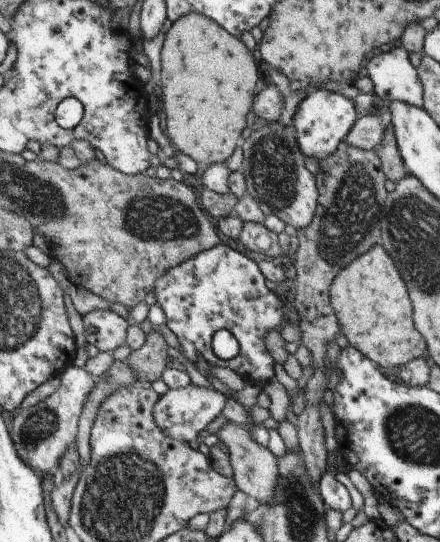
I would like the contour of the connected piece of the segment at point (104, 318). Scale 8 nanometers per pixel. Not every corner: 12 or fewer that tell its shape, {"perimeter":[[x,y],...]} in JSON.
{"perimeter":[[116,311],[83,317],[86,337],[100,351],[128,345],[130,323]]}

